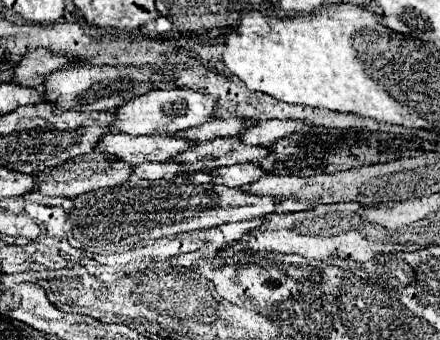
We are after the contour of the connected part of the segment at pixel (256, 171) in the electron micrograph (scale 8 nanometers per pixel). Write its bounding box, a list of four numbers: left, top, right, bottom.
[212,162,266,188]

